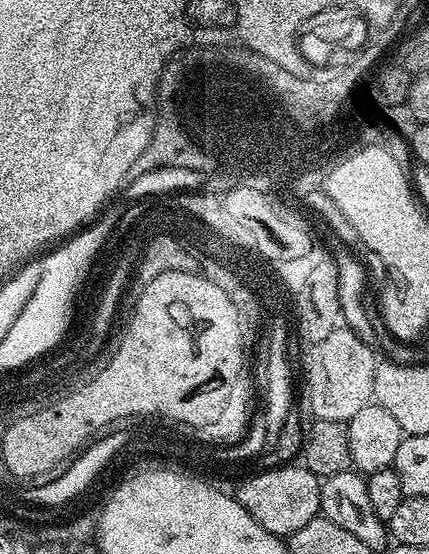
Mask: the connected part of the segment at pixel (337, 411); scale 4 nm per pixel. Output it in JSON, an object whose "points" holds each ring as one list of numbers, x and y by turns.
{"points":[[347,328,336,329,326,337,326,340,311,343,309,350,312,351,304,358,304,390,308,393,308,406,312,409,311,417,348,423,361,408,366,408,373,401,377,351,363,343,352,330]]}

